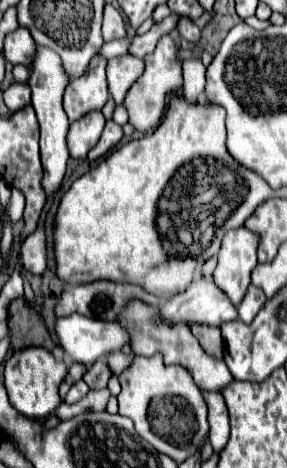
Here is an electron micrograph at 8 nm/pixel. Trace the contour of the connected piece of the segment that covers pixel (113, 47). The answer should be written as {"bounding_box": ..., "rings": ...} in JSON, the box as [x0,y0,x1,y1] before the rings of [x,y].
{"bounding_box":[99,39,131,61],"rings":[[[123,39],[123,41],[109,41],[109,43],[105,43],[105,45],[101,47],[99,55],[101,55],[101,57],[105,57],[107,61],[109,61],[109,59],[113,59],[113,57],[125,55],[125,53],[127,53],[127,47],[129,47],[129,41],[131,41],[131,39]]]}

